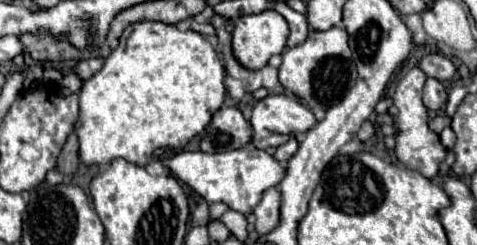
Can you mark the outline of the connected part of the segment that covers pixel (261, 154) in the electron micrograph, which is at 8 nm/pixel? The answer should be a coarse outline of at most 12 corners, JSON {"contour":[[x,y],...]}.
{"contour":[[253,146],[221,154],[157,148],[209,202],[253,214],[285,168]]}

